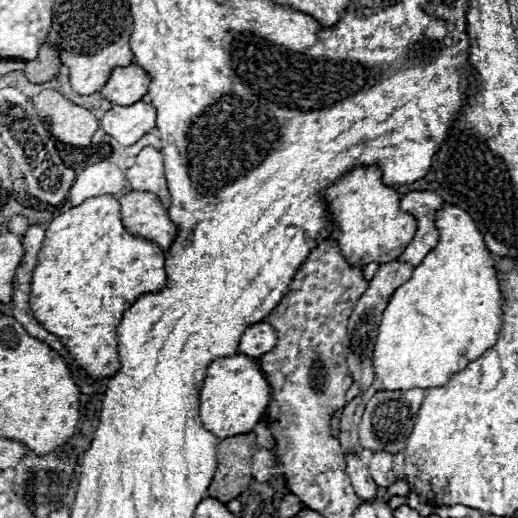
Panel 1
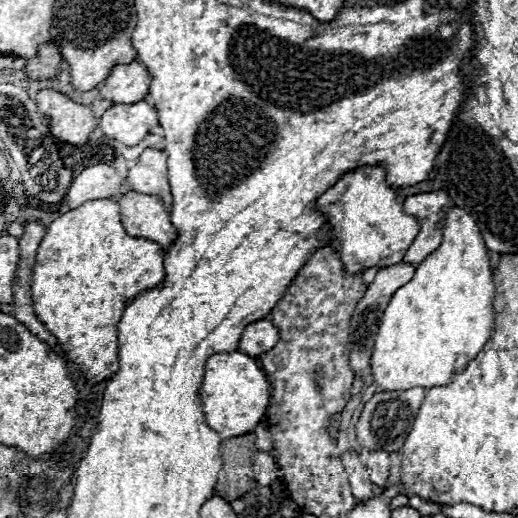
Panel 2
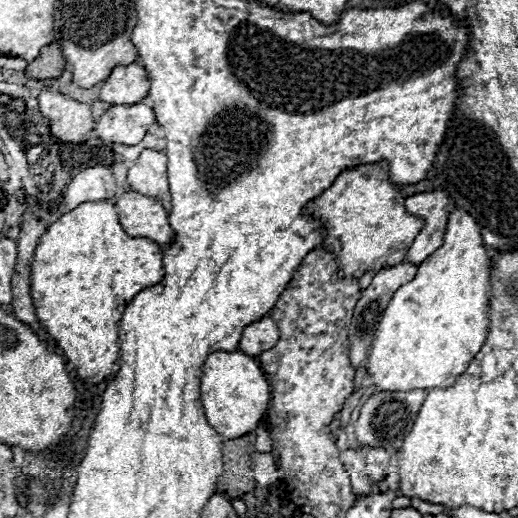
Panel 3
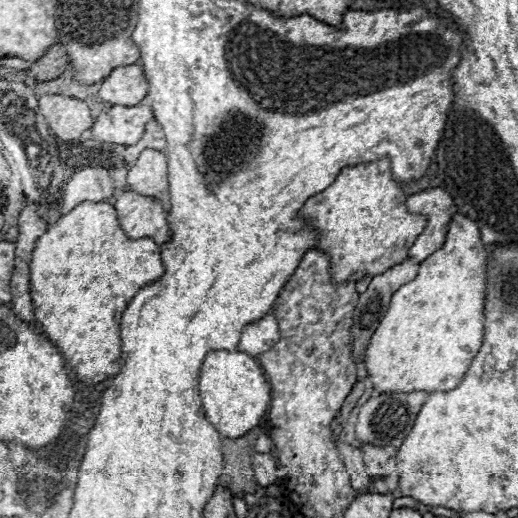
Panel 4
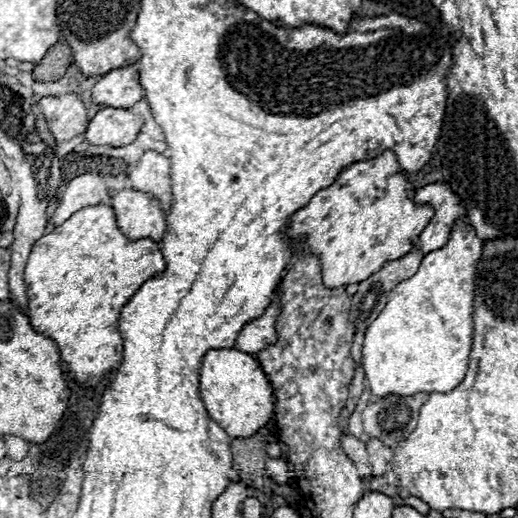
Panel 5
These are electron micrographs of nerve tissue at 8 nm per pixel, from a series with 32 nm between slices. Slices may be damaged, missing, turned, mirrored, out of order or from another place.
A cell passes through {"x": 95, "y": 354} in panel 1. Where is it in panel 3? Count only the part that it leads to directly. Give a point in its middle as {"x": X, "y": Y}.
{"x": 86, "y": 269}

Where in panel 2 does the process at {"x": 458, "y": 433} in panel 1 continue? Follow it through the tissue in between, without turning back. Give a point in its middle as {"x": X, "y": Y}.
{"x": 489, "y": 440}

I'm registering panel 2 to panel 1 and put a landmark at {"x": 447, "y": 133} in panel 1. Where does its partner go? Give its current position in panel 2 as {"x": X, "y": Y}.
{"x": 452, "y": 133}

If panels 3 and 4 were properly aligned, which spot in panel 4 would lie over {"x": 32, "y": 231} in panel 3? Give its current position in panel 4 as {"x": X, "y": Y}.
{"x": 32, "y": 231}

